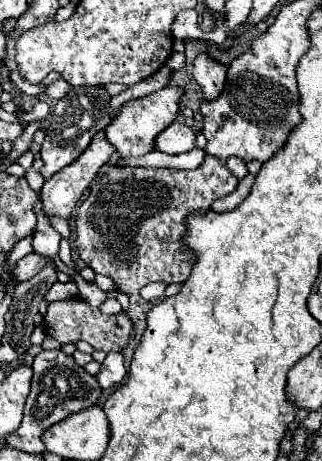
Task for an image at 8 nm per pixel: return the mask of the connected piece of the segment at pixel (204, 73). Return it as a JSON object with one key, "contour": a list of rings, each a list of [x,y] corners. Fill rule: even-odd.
{"contour":[[[200,53],[194,59],[192,75],[196,83],[202,87],[204,99],[212,101],[212,97],[218,97],[222,93],[226,81],[226,67],[220,65],[216,59],[212,59],[208,53]]]}

